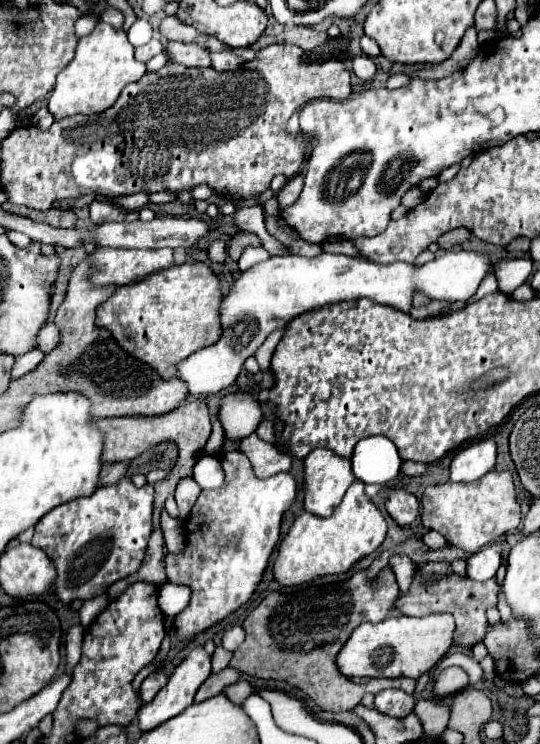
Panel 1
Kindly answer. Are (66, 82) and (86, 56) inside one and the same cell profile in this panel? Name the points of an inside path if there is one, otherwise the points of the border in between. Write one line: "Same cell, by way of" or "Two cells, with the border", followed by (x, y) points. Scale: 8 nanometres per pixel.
Same cell, by way of (80, 70)

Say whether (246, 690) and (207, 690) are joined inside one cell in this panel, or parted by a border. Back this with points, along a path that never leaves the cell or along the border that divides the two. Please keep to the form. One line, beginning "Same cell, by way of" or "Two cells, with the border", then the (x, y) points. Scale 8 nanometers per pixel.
Two cells, with the border (223, 693), (223, 691), (227, 687), (230, 687), (232, 684), (234, 684), (234, 682), (237, 682), (241, 679)

